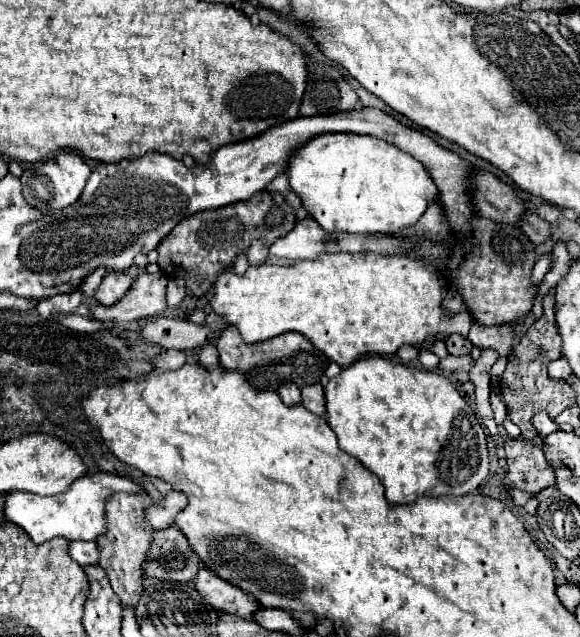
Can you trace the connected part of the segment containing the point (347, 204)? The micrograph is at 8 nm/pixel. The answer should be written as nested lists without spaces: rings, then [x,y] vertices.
[[[318,134],[310,142],[302,144],[290,158],[286,166],[286,176],[290,188],[298,194],[302,206],[308,210],[310,218],[326,232],[350,232],[350,234],[390,234],[398,228],[412,226],[424,214],[428,202],[436,200],[438,188],[428,176],[422,162],[414,160],[410,154],[394,148],[390,142],[376,140],[372,136],[360,134]]]

